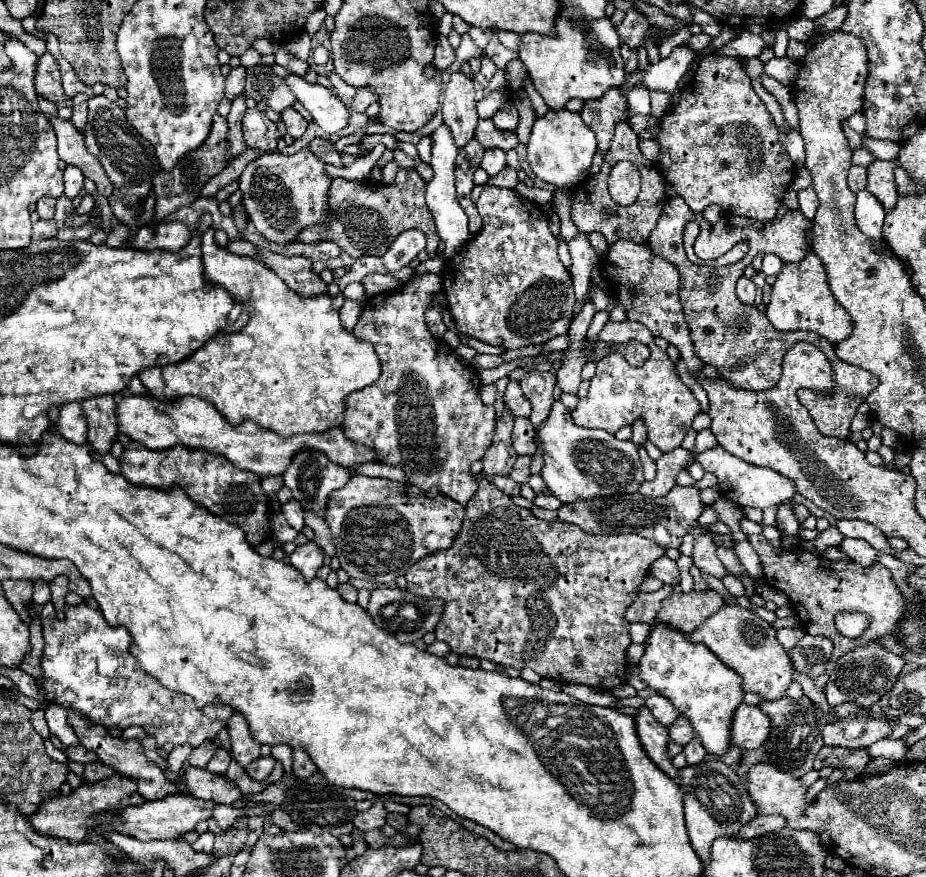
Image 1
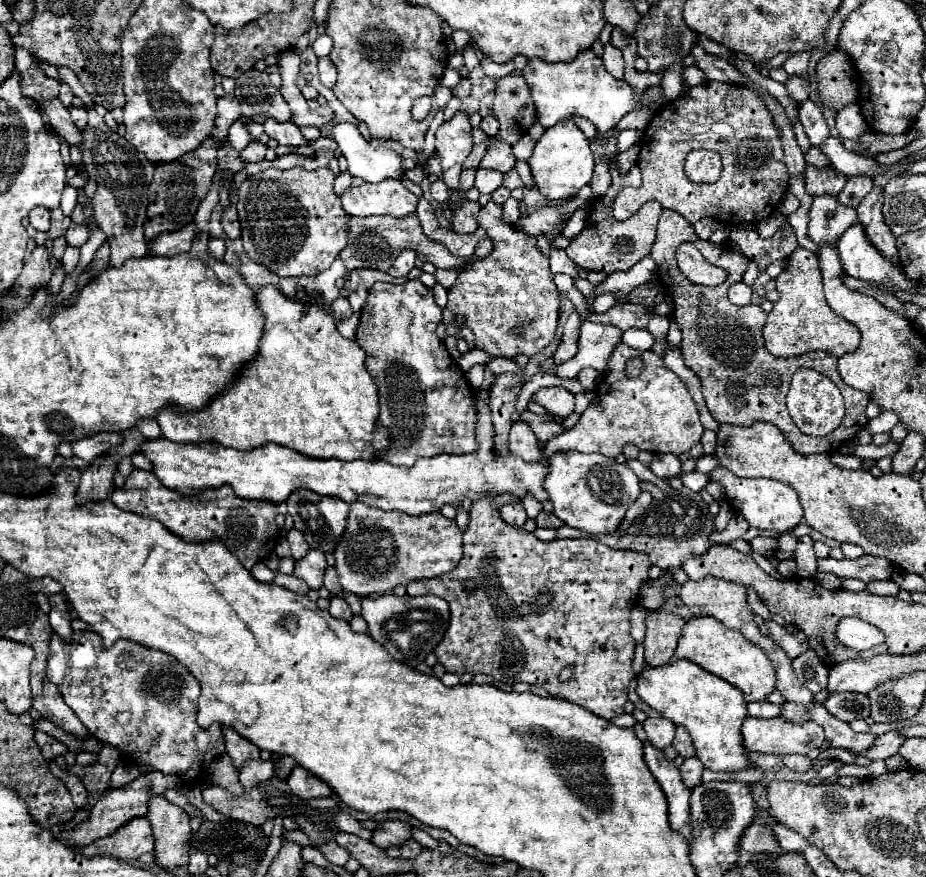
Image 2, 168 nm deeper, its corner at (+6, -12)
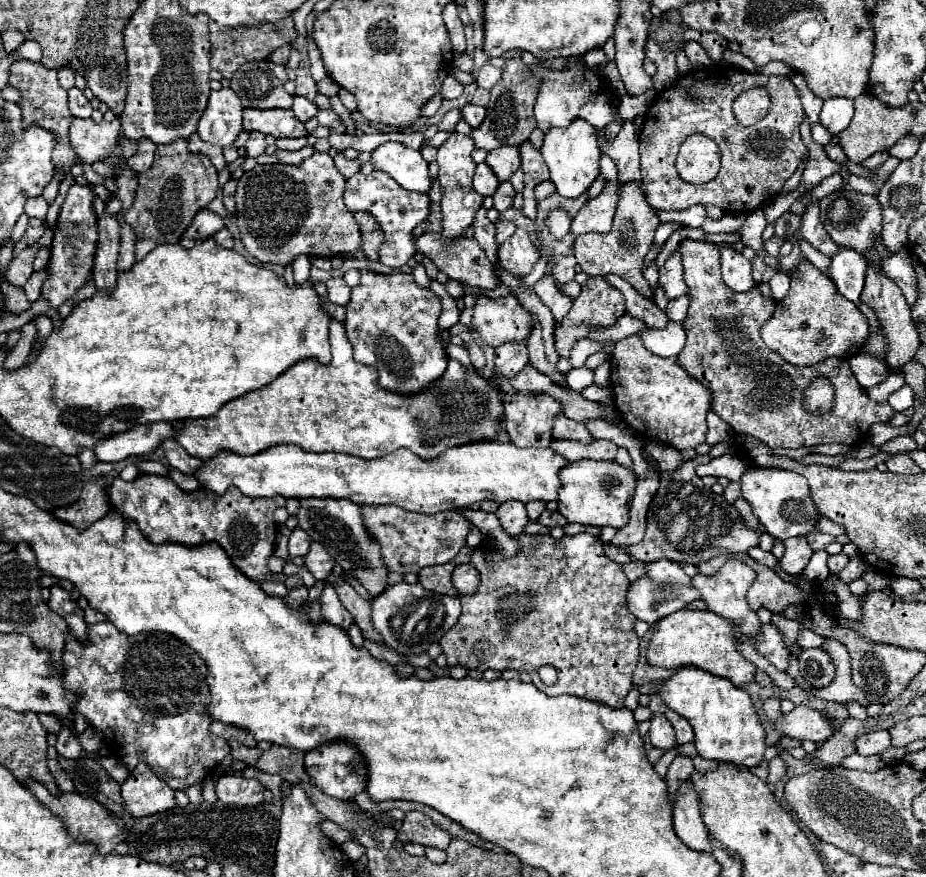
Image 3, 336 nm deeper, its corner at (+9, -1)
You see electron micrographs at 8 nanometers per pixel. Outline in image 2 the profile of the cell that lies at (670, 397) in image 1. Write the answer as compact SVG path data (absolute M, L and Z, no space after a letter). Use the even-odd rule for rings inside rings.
M619 344L609 360L609 372L597 386L597 402L597 406L589 406L581 414L581 420L573 430L567 430L545 444L545 458L569 450L583 454L601 452L607 458L617 458L625 444L635 444L639 450L653 454L671 452L681 456L701 440L703 426L691 394L681 378L665 366L663 358L651 350L639 352L627 344ZM631 358L643 360L643 372L637 378L625 374L625 364Z

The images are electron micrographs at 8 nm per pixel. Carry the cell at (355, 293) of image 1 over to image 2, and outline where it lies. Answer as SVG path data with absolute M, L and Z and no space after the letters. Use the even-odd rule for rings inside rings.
M355 288L351 294L349 294L349 302L353 306L353 312L361 312L361 308L365 306L365 300L367 300L367 290L365 288Z

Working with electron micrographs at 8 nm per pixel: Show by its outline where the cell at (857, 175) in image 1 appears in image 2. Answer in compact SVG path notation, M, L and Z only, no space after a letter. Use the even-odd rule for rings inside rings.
M853 176L853 178L849 178L847 186L843 188L843 192L837 198L841 198L841 202L857 208L857 204L871 192L871 188L873 188L873 180L869 176Z

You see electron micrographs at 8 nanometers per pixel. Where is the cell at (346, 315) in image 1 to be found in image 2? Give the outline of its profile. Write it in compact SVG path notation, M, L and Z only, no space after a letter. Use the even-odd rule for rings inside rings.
M337 298L337 300L331 304L331 308L333 308L333 316L335 316L335 318L349 318L349 316L353 314L347 298Z

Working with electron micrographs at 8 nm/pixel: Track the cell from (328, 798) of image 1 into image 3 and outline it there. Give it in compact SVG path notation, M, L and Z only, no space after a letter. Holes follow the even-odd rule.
M222 775L216 783L216 795L226 805L254 807L264 799L266 787L258 779L246 779L242 775Z

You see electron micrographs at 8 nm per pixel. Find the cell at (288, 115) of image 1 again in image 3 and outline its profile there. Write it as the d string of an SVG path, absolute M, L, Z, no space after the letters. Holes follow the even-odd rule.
M244 109L244 129L246 131L262 131L272 137L306 137L308 131L302 121L294 117L294 113L282 109Z

